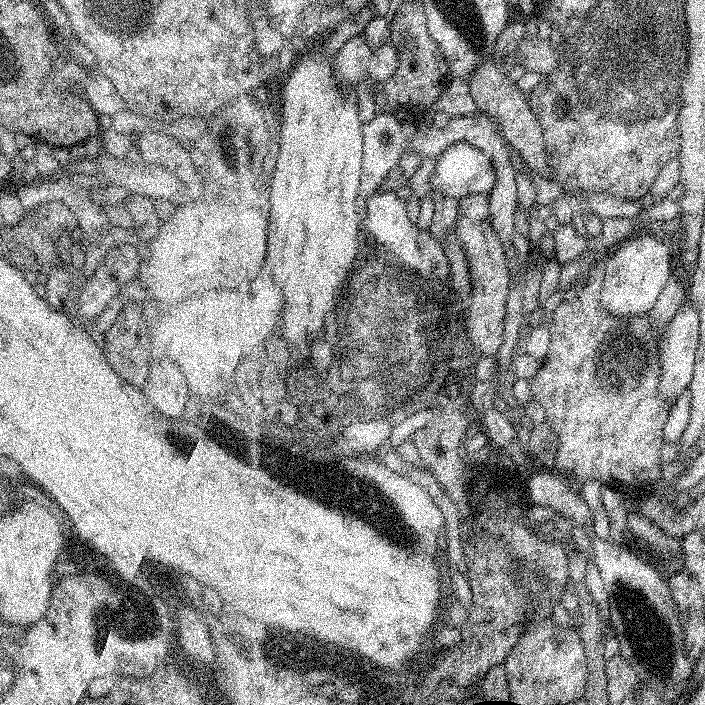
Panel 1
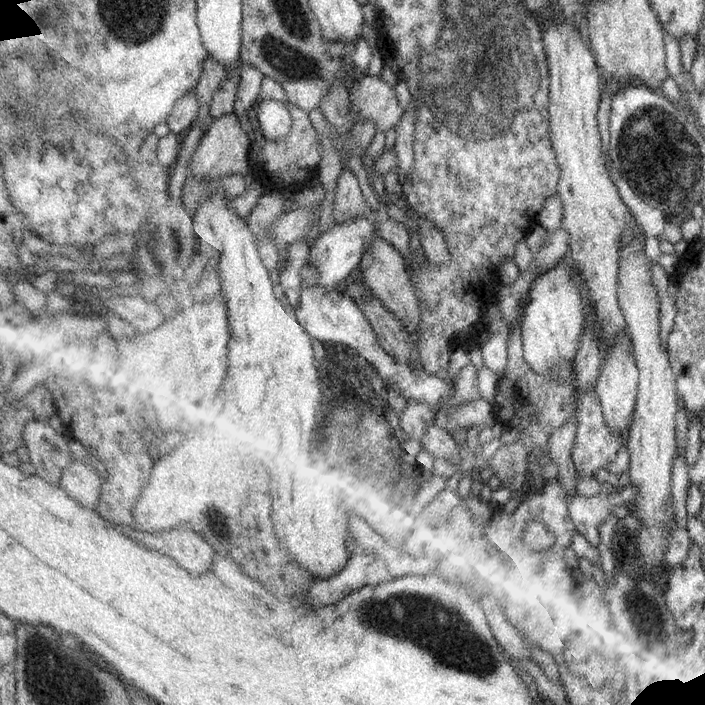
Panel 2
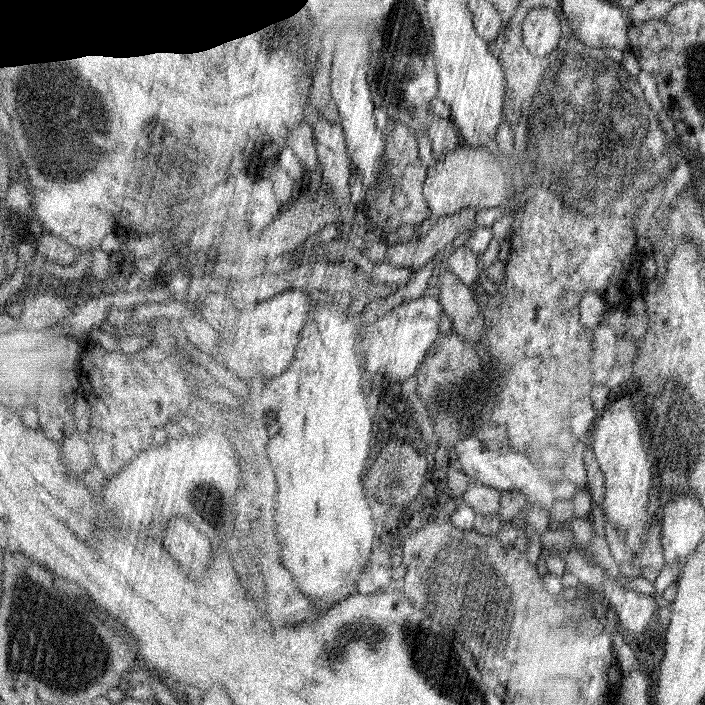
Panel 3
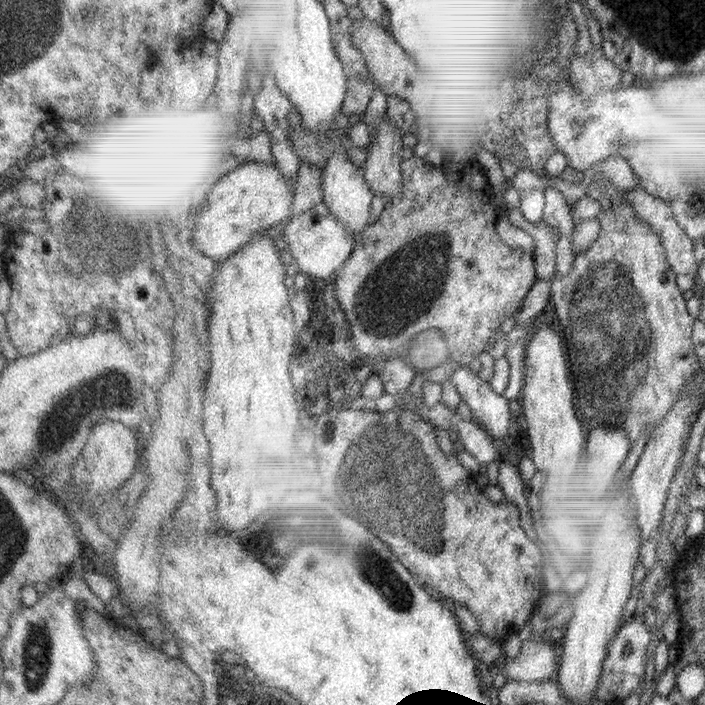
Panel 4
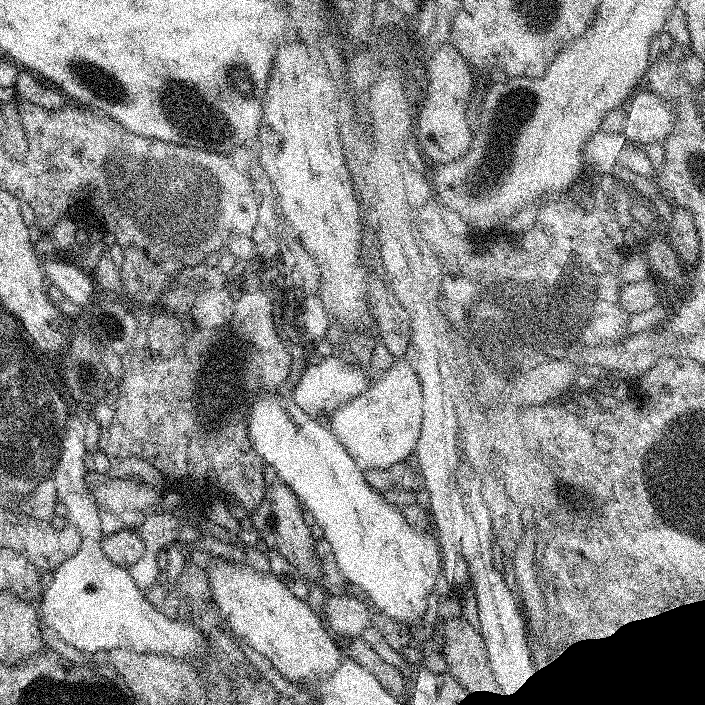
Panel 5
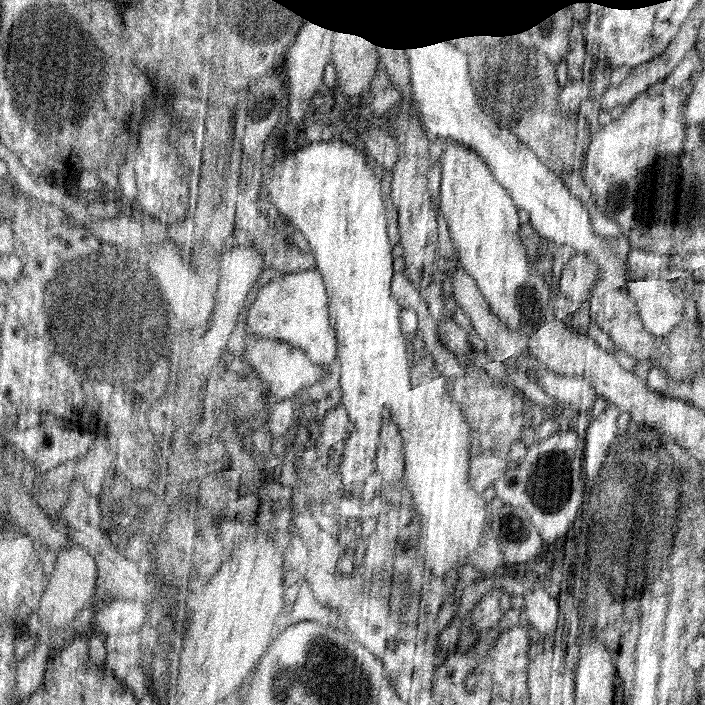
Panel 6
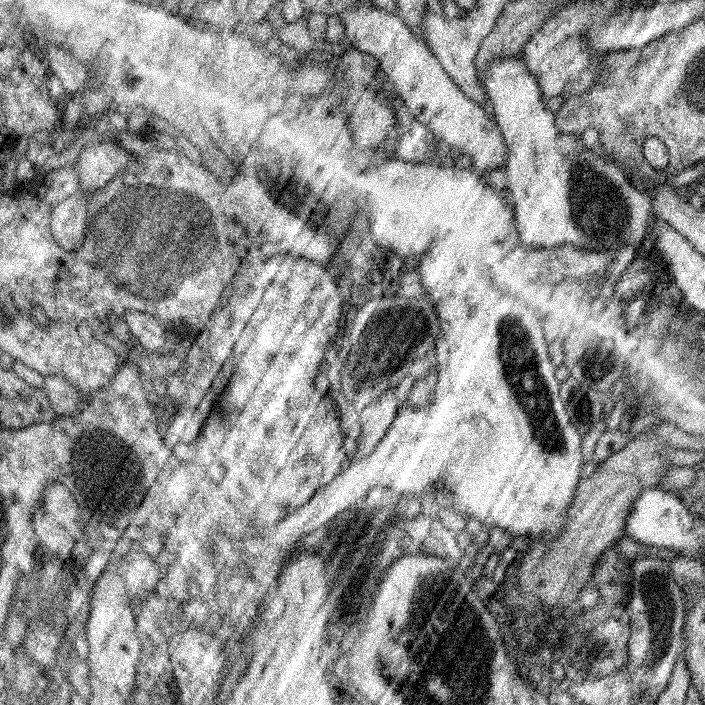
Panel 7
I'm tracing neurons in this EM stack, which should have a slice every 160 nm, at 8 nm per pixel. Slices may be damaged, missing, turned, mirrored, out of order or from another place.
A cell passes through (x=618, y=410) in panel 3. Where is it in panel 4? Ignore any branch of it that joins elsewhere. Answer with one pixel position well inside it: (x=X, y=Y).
(x=558, y=438)

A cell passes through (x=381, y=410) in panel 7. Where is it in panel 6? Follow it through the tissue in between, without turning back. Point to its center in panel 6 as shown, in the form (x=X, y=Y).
(x=360, y=455)

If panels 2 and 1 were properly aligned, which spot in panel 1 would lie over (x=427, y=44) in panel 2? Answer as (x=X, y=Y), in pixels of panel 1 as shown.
(x=575, y=5)

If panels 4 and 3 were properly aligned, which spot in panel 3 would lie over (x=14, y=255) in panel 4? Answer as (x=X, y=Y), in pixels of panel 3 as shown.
(x=84, y=371)

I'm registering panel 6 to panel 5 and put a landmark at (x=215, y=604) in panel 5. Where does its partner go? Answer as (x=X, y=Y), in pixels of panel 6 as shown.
(x=514, y=238)

